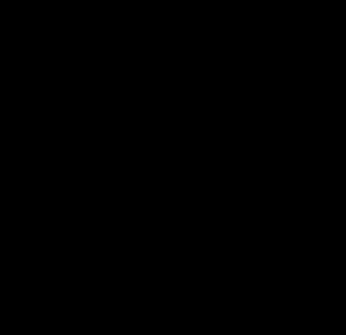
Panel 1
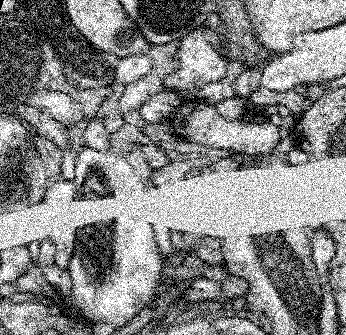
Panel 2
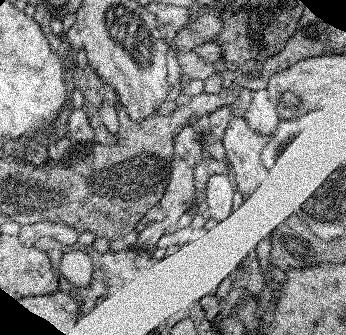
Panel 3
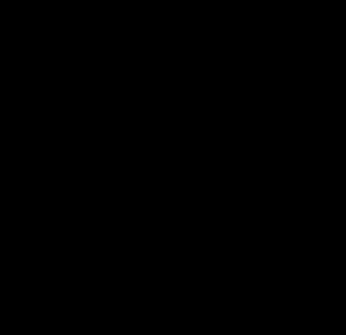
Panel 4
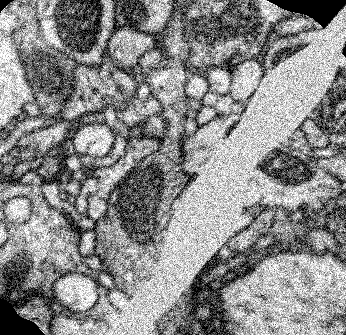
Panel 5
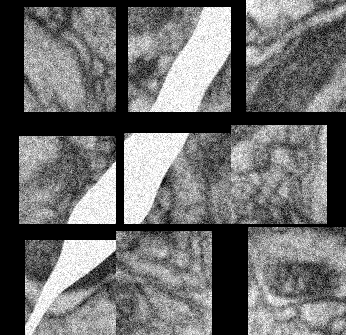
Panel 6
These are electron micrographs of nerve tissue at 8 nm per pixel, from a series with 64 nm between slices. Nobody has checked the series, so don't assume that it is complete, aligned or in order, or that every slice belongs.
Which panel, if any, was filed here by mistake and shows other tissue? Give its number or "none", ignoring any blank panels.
none

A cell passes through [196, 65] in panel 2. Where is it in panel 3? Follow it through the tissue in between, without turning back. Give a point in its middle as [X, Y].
[241, 145]

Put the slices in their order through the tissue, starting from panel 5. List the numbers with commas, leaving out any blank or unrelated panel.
5, 3, 6, 2

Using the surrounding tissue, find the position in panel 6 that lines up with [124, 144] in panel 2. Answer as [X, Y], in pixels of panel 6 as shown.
[206, 265]

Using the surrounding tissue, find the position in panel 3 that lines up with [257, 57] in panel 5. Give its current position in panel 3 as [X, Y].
[226, 14]

